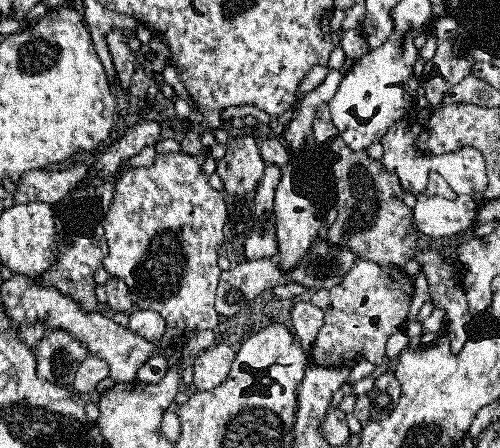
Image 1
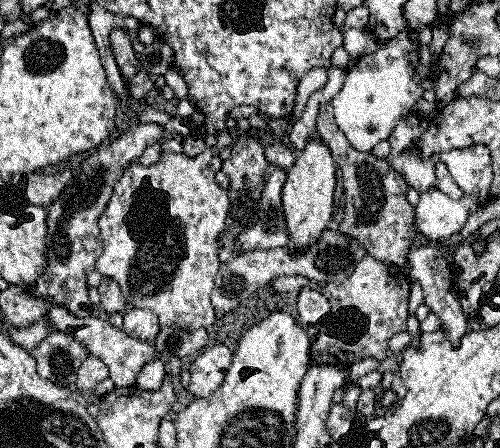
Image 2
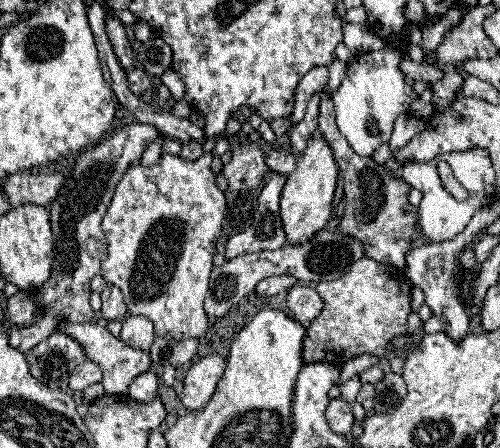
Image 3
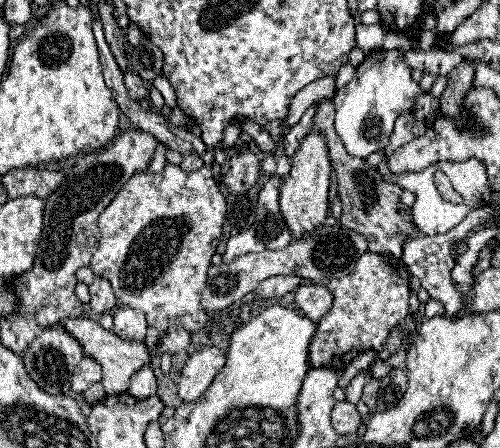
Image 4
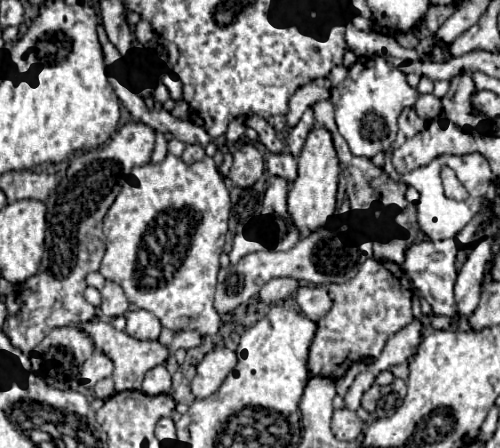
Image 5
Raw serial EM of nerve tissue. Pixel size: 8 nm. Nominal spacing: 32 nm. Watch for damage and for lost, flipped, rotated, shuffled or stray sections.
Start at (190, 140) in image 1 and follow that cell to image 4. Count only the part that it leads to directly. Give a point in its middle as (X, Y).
(192, 163)

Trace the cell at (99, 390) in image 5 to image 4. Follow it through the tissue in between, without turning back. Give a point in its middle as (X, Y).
(96, 394)

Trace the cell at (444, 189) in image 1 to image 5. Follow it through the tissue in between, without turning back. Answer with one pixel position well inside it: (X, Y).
(454, 190)

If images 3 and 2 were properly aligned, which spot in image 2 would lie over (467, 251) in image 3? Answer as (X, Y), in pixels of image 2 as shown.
(464, 249)

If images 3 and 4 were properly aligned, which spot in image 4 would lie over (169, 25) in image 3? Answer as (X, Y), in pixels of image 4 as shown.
(157, 28)

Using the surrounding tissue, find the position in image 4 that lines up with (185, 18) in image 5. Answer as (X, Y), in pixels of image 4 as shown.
(170, 20)

